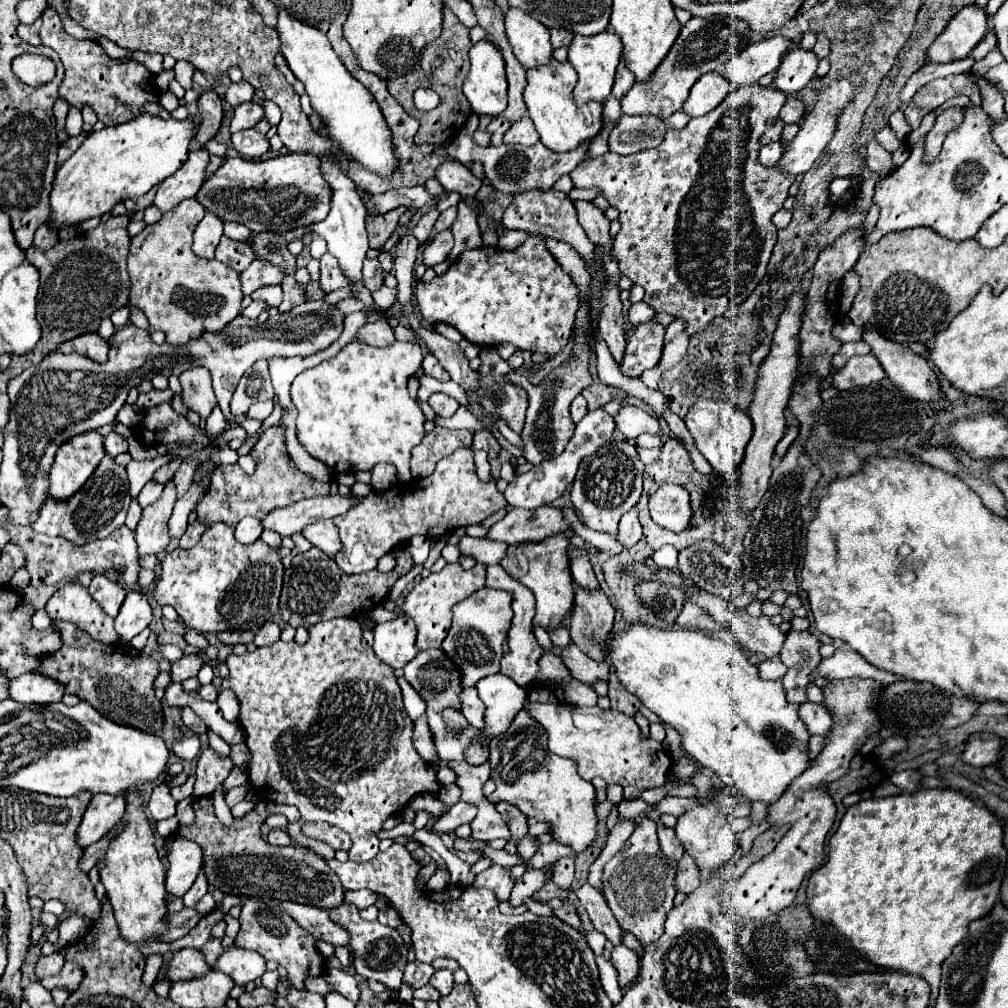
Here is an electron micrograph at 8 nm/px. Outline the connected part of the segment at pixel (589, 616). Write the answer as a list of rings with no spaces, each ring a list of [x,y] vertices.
[[[576,587],[576,603],[570,617],[572,641],[594,661],[604,661],[604,645],[614,625],[614,607],[604,591],[588,593]]]

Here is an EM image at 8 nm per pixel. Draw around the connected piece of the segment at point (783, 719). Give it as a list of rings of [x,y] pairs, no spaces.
[[[638,623],[618,633],[614,643],[608,643],[606,649],[610,649],[610,657],[622,685],[630,693],[638,695],[650,711],[654,711],[662,721],[670,723],[682,735],[684,749],[702,767],[716,773],[724,785],[734,787],[750,803],[762,801],[772,805],[778,801],[778,797],[782,797],[790,783],[810,767],[810,731],[798,715],[798,705],[786,701],[780,681],[758,677],[756,665],[748,661],[746,653],[736,641],[724,643],[722,639],[712,639],[702,631],[662,631]]]

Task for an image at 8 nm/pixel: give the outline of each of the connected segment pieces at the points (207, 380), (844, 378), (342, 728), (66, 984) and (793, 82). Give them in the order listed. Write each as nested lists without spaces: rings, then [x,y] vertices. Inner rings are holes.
[[[206,367],[188,369],[180,375],[180,383],[182,383],[182,399],[186,407],[194,409],[200,417],[208,417],[210,411],[216,407],[210,371]]]
[[[868,353],[868,355],[848,359],[848,363],[832,375],[832,387],[844,391],[844,389],[852,389],[852,387],[878,383],[884,377],[886,375],[884,375],[884,369],[880,367],[878,359],[872,353]]]
[[[352,617],[320,621],[308,629],[308,641],[304,645],[276,641],[274,645],[256,647],[244,655],[228,655],[224,663],[230,673],[222,679],[222,689],[234,691],[240,701],[238,723],[246,733],[244,745],[252,755],[246,765],[252,791],[262,801],[294,805],[302,815],[300,821],[288,823],[288,835],[324,859],[334,858],[332,847],[314,843],[300,831],[306,821],[328,821],[350,833],[354,843],[348,853],[350,859],[366,863],[378,853],[382,823],[406,807],[414,795],[436,791],[440,783],[436,773],[428,769],[412,747],[412,731],[406,731],[410,719],[402,709],[402,693],[394,669],[382,663],[372,649],[362,647],[360,639],[362,627]]]
[[[66,961],[66,965],[62,967],[62,971],[58,975],[44,979],[44,987],[48,991],[52,991],[52,989],[66,989],[66,991],[72,993],[74,989],[78,989],[80,981],[82,981],[82,969],[76,963]]]
[[[792,49],[782,57],[780,67],[776,69],[774,85],[784,93],[800,91],[816,73],[818,59],[812,51]]]

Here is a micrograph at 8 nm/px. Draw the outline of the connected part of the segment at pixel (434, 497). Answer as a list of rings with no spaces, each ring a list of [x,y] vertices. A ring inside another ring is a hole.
[[[458,449],[440,459],[434,473],[426,479],[412,479],[410,483],[398,481],[382,493],[370,491],[370,495],[346,511],[346,515],[334,517],[334,525],[338,527],[344,545],[336,563],[346,573],[372,571],[380,557],[406,543],[412,535],[428,535],[430,539],[446,537],[446,533],[458,527],[480,525],[502,507],[506,507],[506,499],[496,489],[494,479],[490,483],[482,483],[478,479],[474,451]]]

